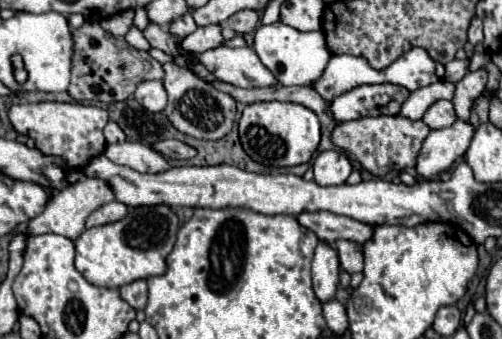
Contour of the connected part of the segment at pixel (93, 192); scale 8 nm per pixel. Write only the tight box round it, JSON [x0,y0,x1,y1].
[26,178,114,240]

